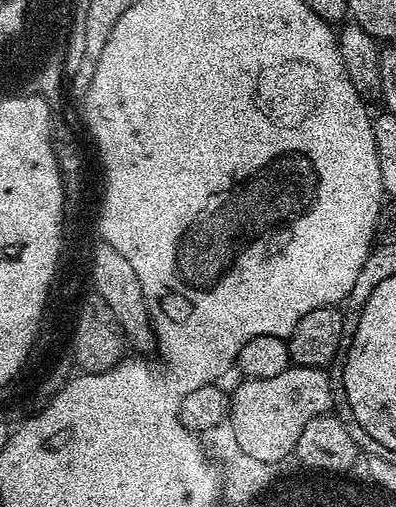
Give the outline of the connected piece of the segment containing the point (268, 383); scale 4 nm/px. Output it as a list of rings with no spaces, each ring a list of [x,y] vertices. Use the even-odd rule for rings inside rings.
[[[290,364],[279,376],[270,378],[245,378],[237,386],[237,391],[232,392],[228,399],[227,421],[236,425],[237,438],[240,438],[241,446],[249,451],[249,454],[257,458],[280,458],[290,447],[294,447],[294,438],[300,434],[301,426],[307,426],[315,416],[330,413],[333,406],[334,383],[330,381],[330,375],[324,369],[315,366],[295,366]]]

